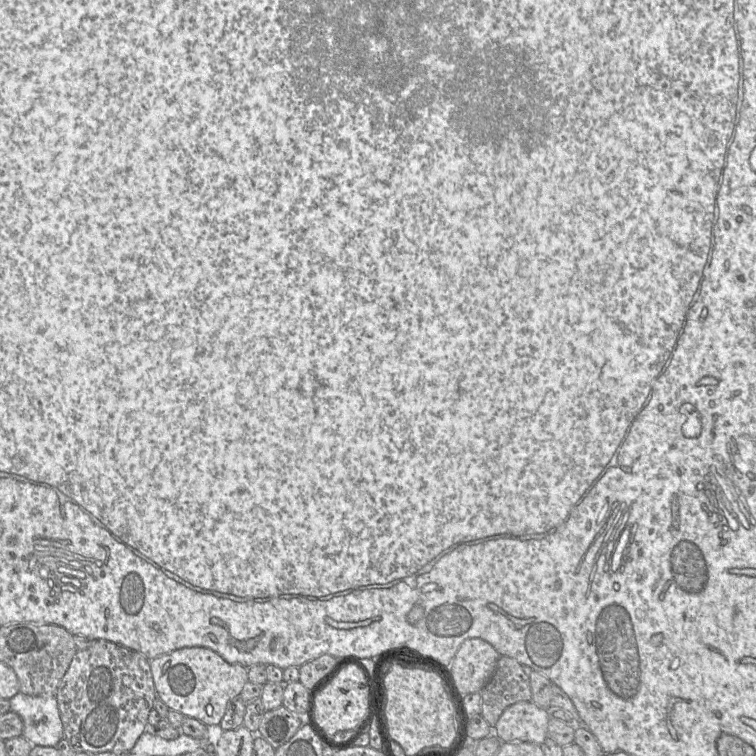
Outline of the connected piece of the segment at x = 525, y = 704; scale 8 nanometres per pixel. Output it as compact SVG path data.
M520 701L508 706L493 727L502 743L531 742L541 745L547 738L550 715L532 701Z

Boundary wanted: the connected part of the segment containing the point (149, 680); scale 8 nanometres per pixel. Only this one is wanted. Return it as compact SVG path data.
M94 640L92 645L77 651L59 683L55 696L63 724L64 738L76 754L114 752L129 753L148 727L148 715L157 698L150 660L142 654L107 640Z

